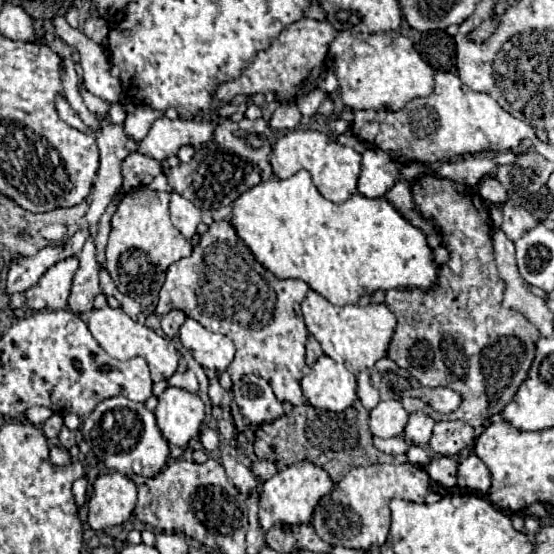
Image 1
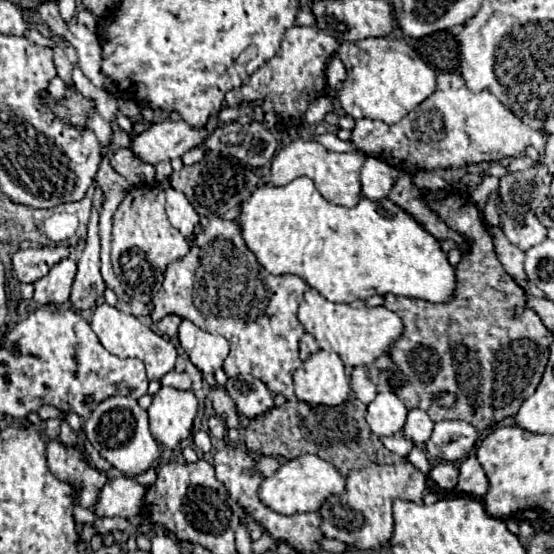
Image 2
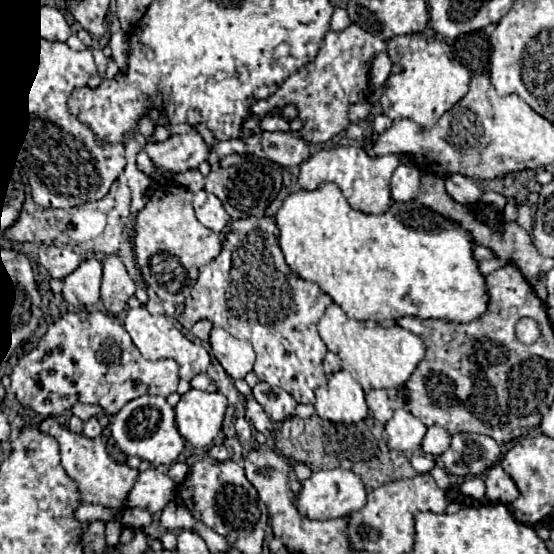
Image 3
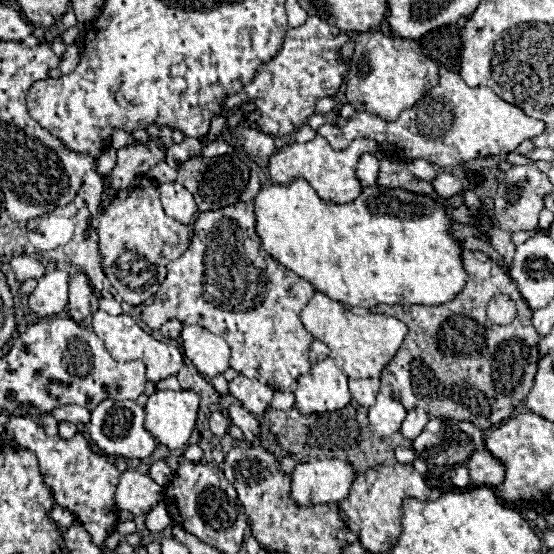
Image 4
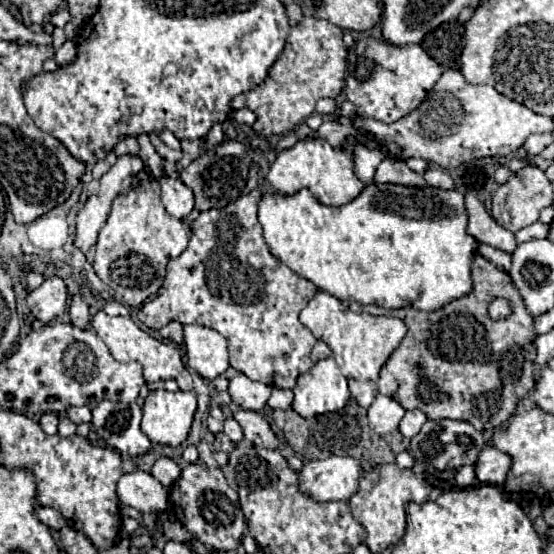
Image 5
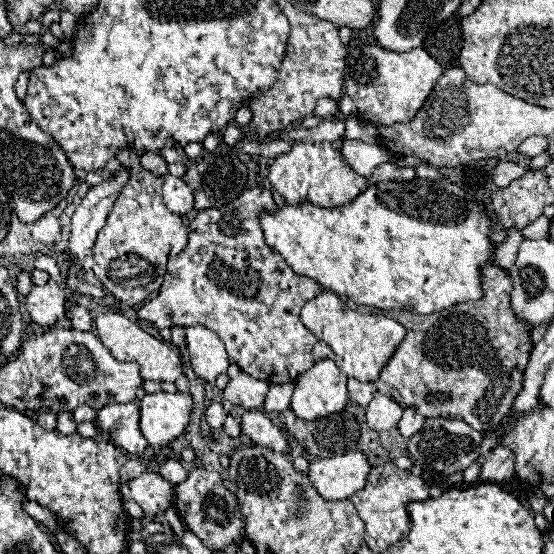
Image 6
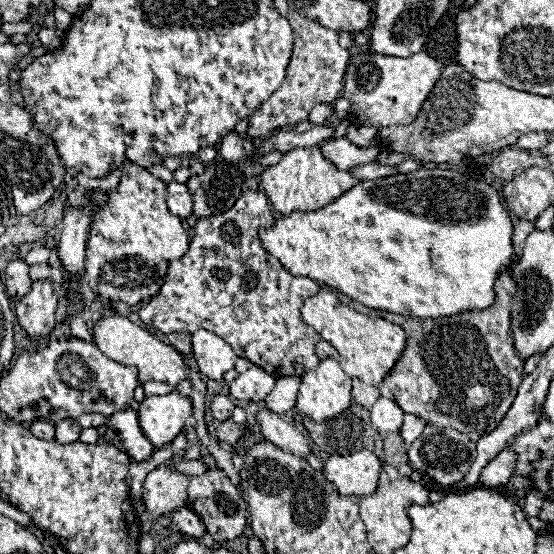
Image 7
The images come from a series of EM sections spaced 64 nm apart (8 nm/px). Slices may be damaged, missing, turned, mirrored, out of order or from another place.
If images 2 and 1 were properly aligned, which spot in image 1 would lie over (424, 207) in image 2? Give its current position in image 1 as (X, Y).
(420, 199)

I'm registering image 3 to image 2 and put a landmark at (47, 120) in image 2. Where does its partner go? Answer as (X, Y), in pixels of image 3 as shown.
(81, 123)

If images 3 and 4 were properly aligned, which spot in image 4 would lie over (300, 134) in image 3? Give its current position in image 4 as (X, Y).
(266, 125)

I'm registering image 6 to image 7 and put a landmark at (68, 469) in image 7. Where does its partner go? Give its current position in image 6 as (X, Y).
(67, 457)

